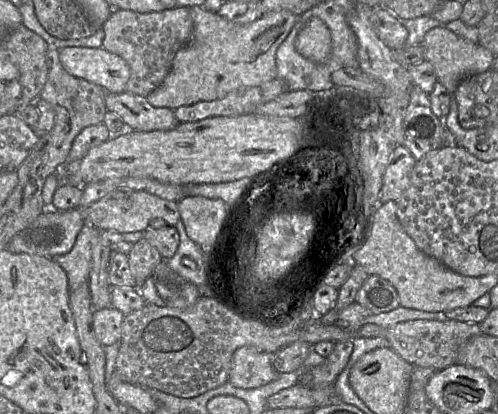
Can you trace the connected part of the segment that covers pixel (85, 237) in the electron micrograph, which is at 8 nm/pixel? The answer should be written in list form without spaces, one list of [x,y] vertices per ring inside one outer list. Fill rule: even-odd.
[[[85,224],[77,235],[71,251],[52,258],[66,272],[69,291],[76,290],[83,283],[88,282],[92,260],[93,239],[101,232],[105,231]]]

